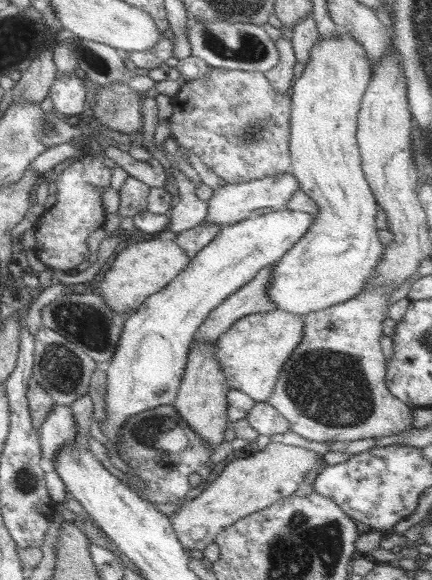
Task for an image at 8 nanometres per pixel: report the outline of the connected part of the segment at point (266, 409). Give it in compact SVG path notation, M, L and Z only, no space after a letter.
M255 402L245 418L258 435L271 438L285 434L289 429L288 421L269 402Z

